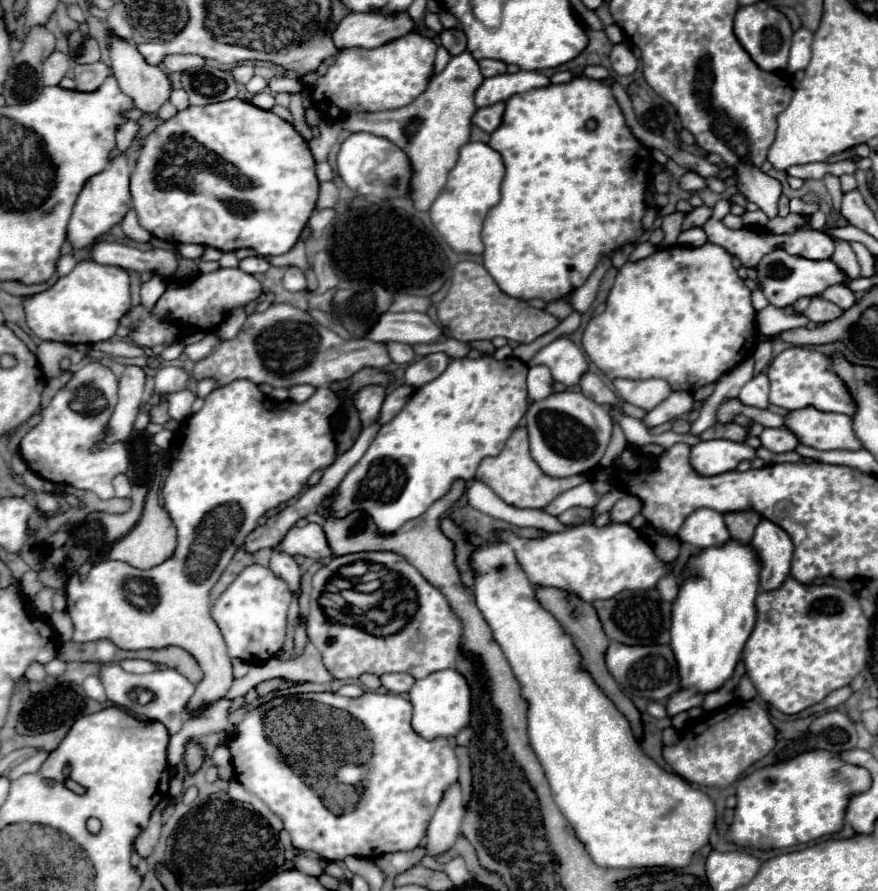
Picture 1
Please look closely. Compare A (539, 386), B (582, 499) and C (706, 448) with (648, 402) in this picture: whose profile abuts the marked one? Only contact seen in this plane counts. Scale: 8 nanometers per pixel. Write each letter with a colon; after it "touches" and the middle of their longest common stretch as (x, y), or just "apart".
A: apart
B: apart
C: apart

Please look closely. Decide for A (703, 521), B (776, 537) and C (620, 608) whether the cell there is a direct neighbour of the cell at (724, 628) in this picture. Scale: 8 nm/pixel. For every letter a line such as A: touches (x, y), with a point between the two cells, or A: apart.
A: touches (713, 545)
B: touches (760, 563)
C: touches (670, 623)

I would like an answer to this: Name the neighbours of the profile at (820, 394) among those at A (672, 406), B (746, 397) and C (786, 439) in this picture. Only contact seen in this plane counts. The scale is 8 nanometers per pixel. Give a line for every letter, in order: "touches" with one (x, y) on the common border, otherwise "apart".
A: apart
B: touches (769, 386)
C: apart

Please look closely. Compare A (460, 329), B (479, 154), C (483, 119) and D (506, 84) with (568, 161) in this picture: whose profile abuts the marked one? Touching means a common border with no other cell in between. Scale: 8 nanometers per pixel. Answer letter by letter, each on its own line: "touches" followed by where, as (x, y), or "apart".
A: touches (498, 285)
B: touches (499, 196)
C: touches (501, 118)
D: touches (526, 91)

